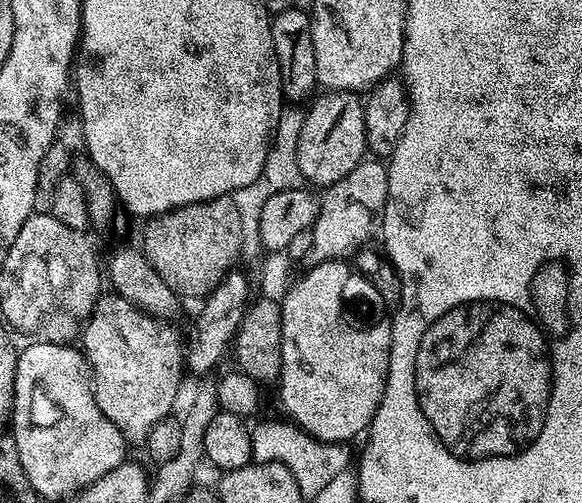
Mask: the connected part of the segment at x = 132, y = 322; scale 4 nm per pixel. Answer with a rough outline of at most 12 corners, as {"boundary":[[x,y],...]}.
{"boundary":[[115,292],[78,338],[129,443],[173,413],[182,338]]}

